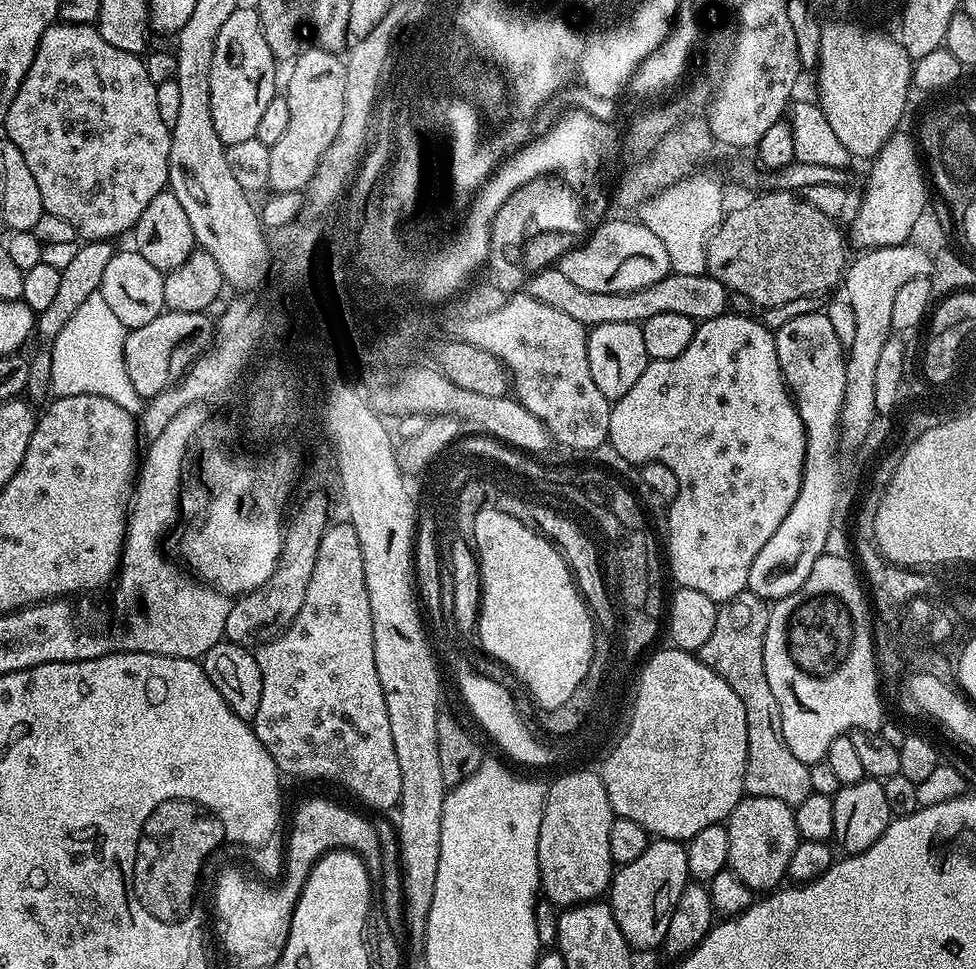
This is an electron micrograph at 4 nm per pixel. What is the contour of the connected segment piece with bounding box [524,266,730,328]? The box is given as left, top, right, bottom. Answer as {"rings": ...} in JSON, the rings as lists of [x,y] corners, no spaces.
{"rings":[[[549,266],[533,273],[524,288],[527,295],[544,305],[552,306],[570,318],[582,322],[585,327],[593,328],[606,322],[626,322],[627,324],[643,324],[656,314],[684,314],[697,322],[723,315],[727,311],[730,293],[724,284],[713,276],[703,272],[698,275],[669,272],[653,286],[644,287],[640,291],[620,294],[597,294],[593,291],[579,289],[562,274],[558,266]]]}

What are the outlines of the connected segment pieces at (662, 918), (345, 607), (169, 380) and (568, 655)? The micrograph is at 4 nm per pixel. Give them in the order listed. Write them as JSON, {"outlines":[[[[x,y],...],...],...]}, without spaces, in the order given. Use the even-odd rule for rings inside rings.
{"outlines":[[[[653,839],[634,858],[634,862],[619,865],[613,871],[612,883],[606,893],[606,902],[612,907],[614,922],[622,930],[622,938],[634,950],[640,948],[659,949],[666,938],[674,906],[678,906],[678,894],[690,883],[687,847],[679,840]]],[[[332,522],[324,529],[324,536],[316,548],[314,570],[306,586],[306,602],[302,602],[302,610],[298,610],[294,622],[290,622],[290,626],[279,636],[269,640],[267,644],[260,645],[256,652],[256,660],[262,670],[262,702],[258,705],[254,727],[256,737],[260,739],[262,746],[266,746],[270,758],[274,758],[274,762],[285,777],[301,776],[304,780],[333,780],[372,808],[395,809],[402,794],[402,770],[398,770],[398,754],[394,754],[394,738],[390,738],[390,718],[386,714],[386,698],[382,682],[378,682],[378,666],[374,666],[374,622],[370,614],[370,594],[366,594],[366,570],[362,562],[362,546],[358,546],[358,534],[352,523],[343,523]]],[[[165,310],[146,326],[131,329],[124,338],[126,374],[142,398],[151,398],[175,384],[210,340],[210,321],[203,312]]],[[[482,508],[481,513],[476,518],[476,528],[474,532],[474,552],[478,557],[479,567],[479,583],[482,585],[482,599],[480,600],[481,620],[479,622],[479,639],[478,644],[489,656],[496,660],[500,660],[510,671],[512,671],[520,681],[521,685],[541,704],[541,709],[547,710],[562,706],[562,702],[566,702],[566,698],[570,698],[571,694],[582,682],[586,672],[590,668],[594,620],[590,615],[590,609],[584,597],[581,595],[580,589],[574,579],[574,573],[569,567],[569,563],[564,559],[559,548],[552,543],[545,535],[541,534],[535,527],[518,522],[518,518],[512,518],[509,514],[504,514],[502,510],[497,508]]]]}

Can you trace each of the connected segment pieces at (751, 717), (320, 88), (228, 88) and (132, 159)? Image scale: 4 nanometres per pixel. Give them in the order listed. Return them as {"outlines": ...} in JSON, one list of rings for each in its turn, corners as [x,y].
{"outlines":[[[[750,591],[739,592],[734,598],[723,601],[716,609],[716,621],[710,638],[702,642],[698,653],[700,660],[718,674],[742,698],[742,706],[746,706],[746,722],[748,723],[748,753],[746,754],[746,770],[744,771],[744,790],[749,796],[765,796],[778,798],[790,805],[798,805],[812,793],[809,765],[798,762],[790,746],[786,746],[786,738],[782,738],[782,713],[778,711],[778,701],[770,690],[770,682],[766,682],[766,662],[764,661],[764,643],[766,642],[766,622],[770,611],[769,601],[763,600]]],[[[319,46],[305,47],[291,65],[292,73],[288,76],[288,89],[286,95],[290,106],[290,123],[286,126],[282,138],[270,145],[270,178],[268,188],[273,193],[301,192],[309,187],[322,162],[323,154],[326,153],[334,138],[341,129],[343,111],[345,109],[346,74],[347,66],[337,53],[327,52]]],[[[255,7],[236,8],[226,18],[222,30],[218,30],[214,66],[210,66],[210,114],[214,118],[214,130],[218,130],[218,138],[225,146],[255,136],[270,98],[278,95],[276,68],[278,62],[270,46],[266,46]]],[[[51,24],[38,42],[34,62],[30,62],[30,70],[24,75],[23,82],[18,86],[18,94],[14,94],[14,102],[10,102],[10,110],[2,121],[3,135],[10,142],[14,142],[18,150],[22,150],[22,158],[26,158],[26,167],[30,169],[30,174],[34,174],[38,194],[42,194],[44,211],[70,222],[81,241],[111,241],[112,236],[120,236],[123,232],[131,233],[138,218],[142,218],[142,210],[146,210],[146,206],[150,206],[150,201],[158,198],[158,194],[168,188],[172,130],[169,124],[162,122],[162,114],[158,114],[156,86],[154,82],[150,82],[150,74],[146,74],[144,60],[137,53],[118,50],[118,46],[110,46],[110,42],[106,42],[106,38],[102,38],[100,31],[91,24]]]]}

